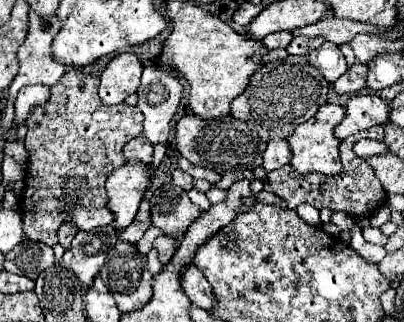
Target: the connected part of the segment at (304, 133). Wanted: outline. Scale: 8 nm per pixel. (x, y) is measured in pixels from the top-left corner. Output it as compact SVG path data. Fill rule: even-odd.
M323 104L313 118L309 118L307 122L303 122L301 126L295 128L293 136L289 138L289 146L291 146L291 152L293 152L291 166L299 174L309 174L309 172L341 174L341 170L343 170L341 160L339 160L339 144L341 144L341 140L335 138L333 130L335 130L337 124L341 124L343 118L345 118L345 108L343 106Z

